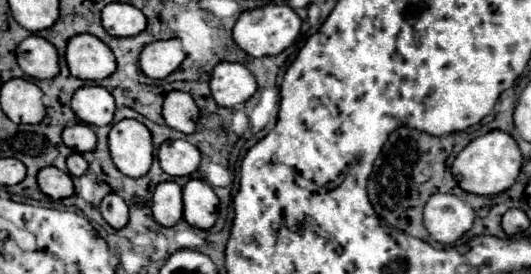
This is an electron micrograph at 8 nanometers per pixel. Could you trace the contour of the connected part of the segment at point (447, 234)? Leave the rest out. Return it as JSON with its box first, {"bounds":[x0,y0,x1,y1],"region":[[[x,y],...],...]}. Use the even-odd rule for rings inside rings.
{"bounds":[424,194,474,244],"region":[[[432,194],[424,206],[424,226],[436,242],[452,244],[472,228],[474,210],[454,194]]]}

